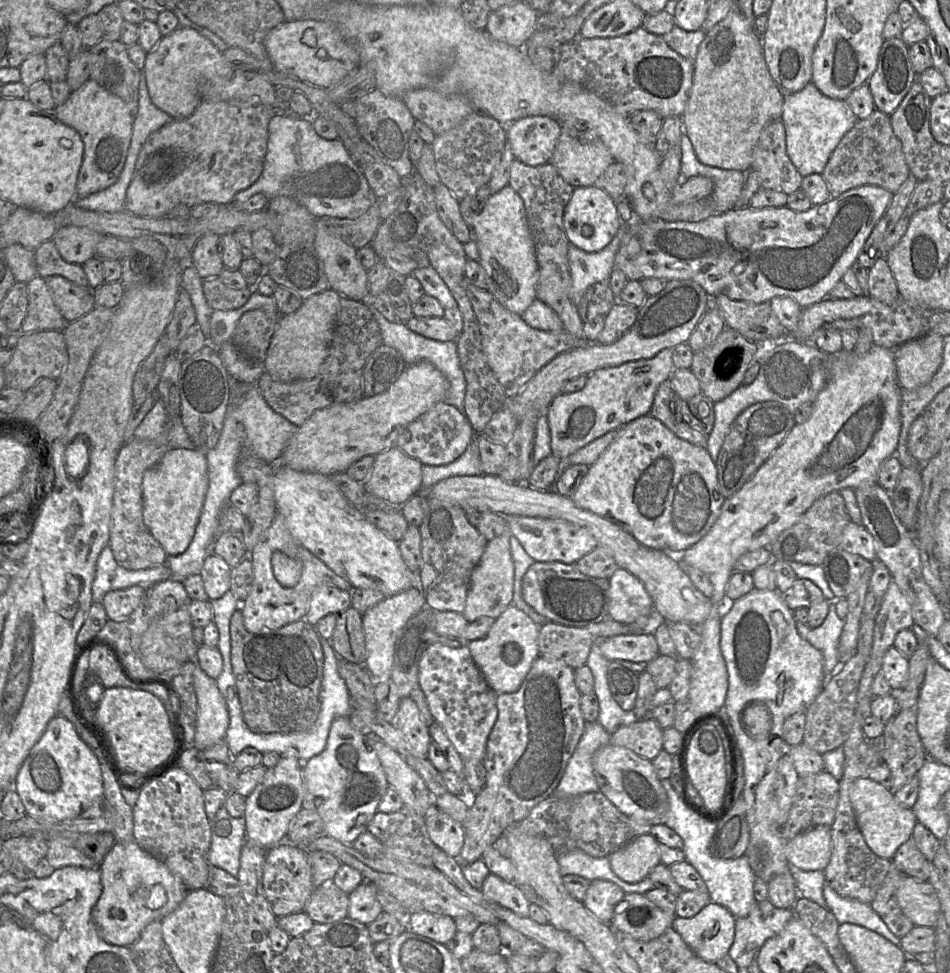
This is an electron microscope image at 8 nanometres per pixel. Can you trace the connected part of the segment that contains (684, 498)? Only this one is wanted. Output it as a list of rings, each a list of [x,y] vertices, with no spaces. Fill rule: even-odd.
[[[648,414],[640,416],[619,428],[619,434],[617,437],[600,455],[600,457],[589,466],[588,474],[583,478],[575,494],[570,498],[579,508],[588,510],[619,525],[642,545],[655,550],[667,551],[673,555],[681,554],[708,533],[721,513],[721,508],[726,498],[721,494],[717,474],[716,463],[712,460],[705,447],[692,444],[679,438],[659,419]]]

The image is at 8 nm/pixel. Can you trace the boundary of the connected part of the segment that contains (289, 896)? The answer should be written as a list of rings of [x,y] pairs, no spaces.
[[[287,841],[268,849],[263,868],[263,888],[271,911],[277,918],[304,911],[316,889],[312,879],[309,852]]]

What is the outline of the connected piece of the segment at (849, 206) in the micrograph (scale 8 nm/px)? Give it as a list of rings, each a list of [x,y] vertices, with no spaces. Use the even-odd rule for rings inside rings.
[[[863,185],[849,189],[836,198],[830,197],[822,204],[812,205],[804,212],[796,212],[787,206],[764,207],[761,209],[753,209],[746,206],[734,208],[724,213],[715,213],[700,221],[641,220],[643,222],[635,222],[629,225],[616,254],[614,266],[623,271],[628,280],[640,281],[644,278],[664,278],[668,281],[689,279],[697,282],[711,298],[723,294],[732,300],[750,301],[759,304],[767,303],[773,297],[787,296],[794,299],[803,309],[827,297],[828,293],[842,279],[844,273],[857,261],[862,247],[876,223],[885,214],[892,197],[893,193],[880,186]]]

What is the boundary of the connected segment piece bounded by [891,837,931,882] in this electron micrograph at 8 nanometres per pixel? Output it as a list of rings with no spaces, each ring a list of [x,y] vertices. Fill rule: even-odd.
[[[912,837],[897,849],[891,862],[903,875],[920,882],[928,881],[931,862],[917,848]]]

